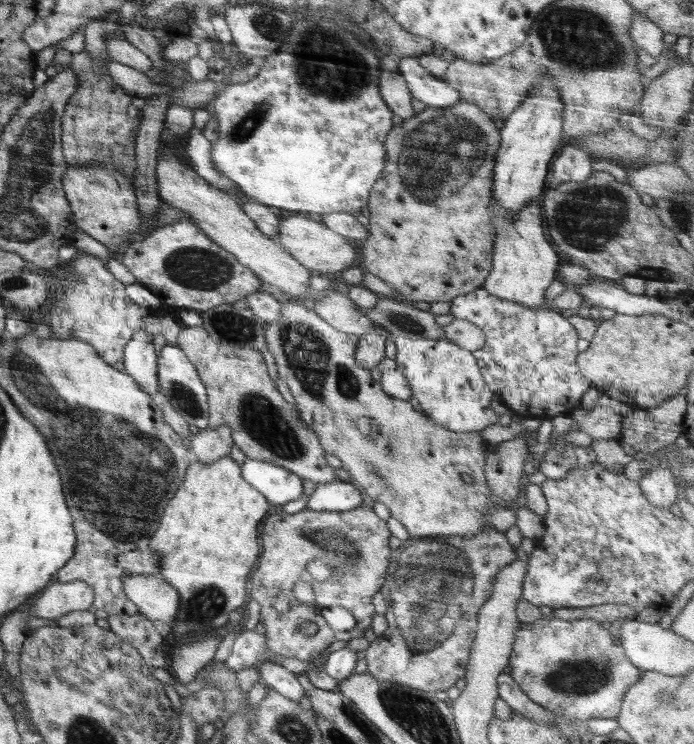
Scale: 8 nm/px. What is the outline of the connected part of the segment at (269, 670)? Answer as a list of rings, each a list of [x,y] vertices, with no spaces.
[[[264,661],[258,664],[260,681],[272,690],[293,701],[306,699],[306,694],[300,683],[298,674],[290,672],[286,667]]]

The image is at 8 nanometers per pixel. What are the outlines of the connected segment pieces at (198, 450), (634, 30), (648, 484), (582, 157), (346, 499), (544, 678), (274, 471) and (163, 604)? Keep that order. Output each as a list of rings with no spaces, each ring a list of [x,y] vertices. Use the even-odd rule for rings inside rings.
[[[225,424],[216,429],[200,429],[197,436],[192,436],[188,453],[193,460],[211,464],[229,455],[232,446],[231,430]]]
[[[634,13],[633,21],[629,28],[631,39],[645,50],[650,56],[658,58],[662,54],[665,42],[662,40],[663,30],[658,28],[647,16]]]
[[[653,465],[644,472],[643,477],[638,483],[646,500],[654,506],[669,508],[677,502],[677,483],[668,468]]]
[[[563,143],[558,158],[552,165],[552,176],[558,183],[582,182],[592,173],[590,166],[594,156],[580,145]]]
[[[338,479],[328,484],[316,484],[314,493],[306,500],[310,510],[348,511],[360,507],[362,493],[346,481]]]
[[[539,618],[533,623],[519,623],[508,667],[509,675],[530,700],[564,720],[616,718],[626,691],[640,680],[643,673],[625,657],[615,631],[612,628],[605,629],[603,622],[589,618],[568,621]]]
[[[247,458],[241,464],[242,478],[272,505],[282,506],[303,494],[303,479],[273,462]]]
[[[160,574],[128,575],[122,578],[123,591],[147,619],[173,625],[180,606],[180,595]]]

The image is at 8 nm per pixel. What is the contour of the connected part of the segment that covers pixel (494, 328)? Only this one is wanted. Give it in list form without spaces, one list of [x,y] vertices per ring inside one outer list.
[[[482,286],[453,298],[450,315],[484,331],[484,347],[472,354],[495,398],[522,419],[570,414],[579,408],[582,395],[592,387],[577,366],[578,332],[553,307],[532,310],[503,301]]]

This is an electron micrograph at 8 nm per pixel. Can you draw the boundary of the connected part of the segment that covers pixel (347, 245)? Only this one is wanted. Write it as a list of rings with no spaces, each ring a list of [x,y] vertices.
[[[307,214],[281,219],[276,239],[302,266],[315,274],[334,274],[348,269],[356,256],[356,243],[330,230],[321,220],[311,219]]]

